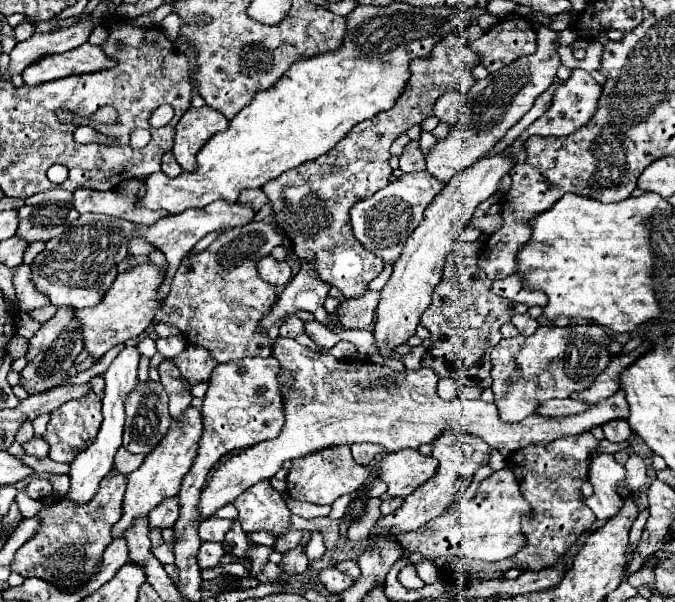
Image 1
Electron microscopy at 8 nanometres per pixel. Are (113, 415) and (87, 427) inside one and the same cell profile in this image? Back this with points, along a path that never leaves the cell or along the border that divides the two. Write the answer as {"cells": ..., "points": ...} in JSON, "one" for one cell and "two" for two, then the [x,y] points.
{"cells":"two","points":[[70,464],[82,450],[86,450],[97,438],[103,422],[101,400]]}

